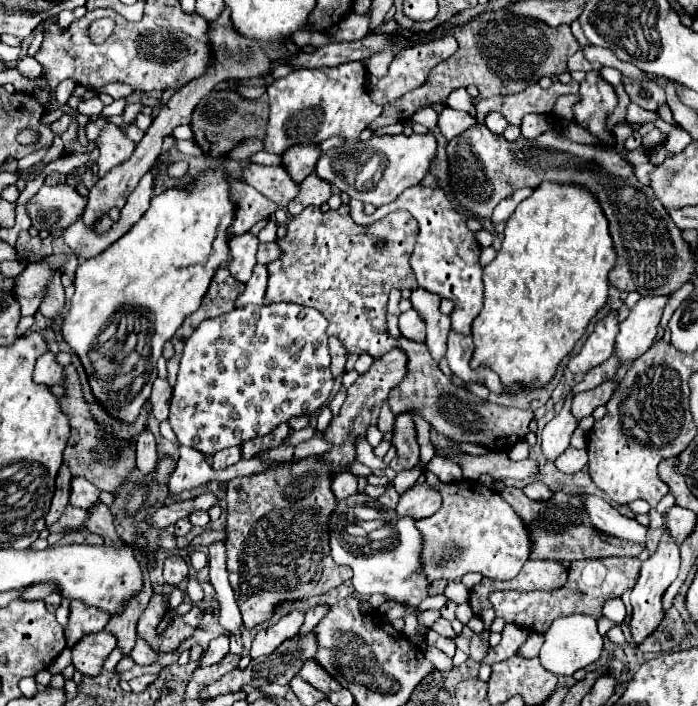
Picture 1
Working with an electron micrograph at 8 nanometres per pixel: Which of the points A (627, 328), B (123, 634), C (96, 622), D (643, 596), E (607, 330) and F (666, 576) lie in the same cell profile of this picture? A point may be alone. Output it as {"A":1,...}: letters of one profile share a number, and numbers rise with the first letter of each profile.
{"A":1,"B":2,"C":3,"D":4,"E":5,"F":4}

